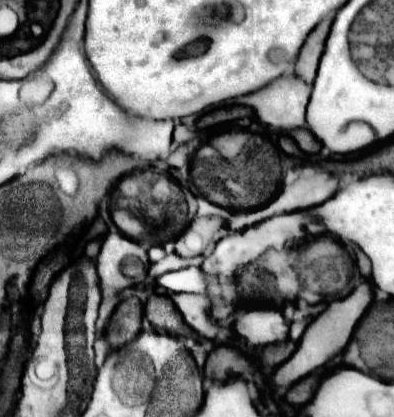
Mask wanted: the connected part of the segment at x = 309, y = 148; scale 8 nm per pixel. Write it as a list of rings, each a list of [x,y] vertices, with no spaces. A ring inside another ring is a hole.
[[[299,128],[299,130],[293,130],[291,132],[291,138],[299,144],[299,148],[307,154],[317,154],[321,150],[321,142],[317,142],[317,138],[313,136],[311,130],[307,128]]]

